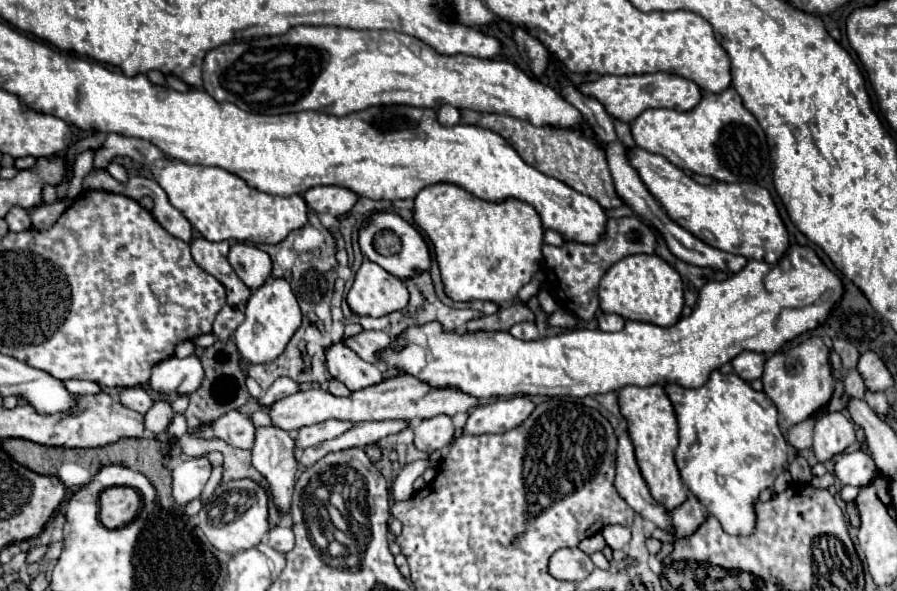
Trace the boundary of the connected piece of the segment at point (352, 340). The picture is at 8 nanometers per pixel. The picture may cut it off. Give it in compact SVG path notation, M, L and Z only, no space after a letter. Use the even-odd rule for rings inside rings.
M365 329L359 335L345 339L343 343L351 351L355 351L363 361L369 363L379 363L377 351L381 351L383 347L399 347L399 341L395 337L389 337L383 331L365 331Z

